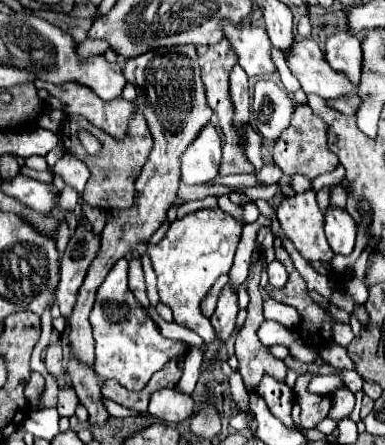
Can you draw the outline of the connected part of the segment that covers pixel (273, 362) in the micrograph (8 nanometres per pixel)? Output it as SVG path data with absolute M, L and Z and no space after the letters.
M262 258L250 264L250 274L248 274L248 280L246 280L246 286L248 286L246 290L248 290L248 296L250 296L250 302L248 302L248 318L246 318L244 326L238 330L238 334L236 334L236 358L238 358L238 362L240 362L238 372L242 374L244 384L250 386L250 388L254 388L254 390L256 390L258 382L262 380L262 374L270 374L270 376L274 376L274 378L278 378L278 380L284 380L284 378L286 378L286 364L284 364L280 358L272 356L270 348L264 346L264 344L260 342L260 338L258 338L258 328L260 328L262 322L264 322L264 314L262 314L262 294L260 294L260 276L262 276Z

